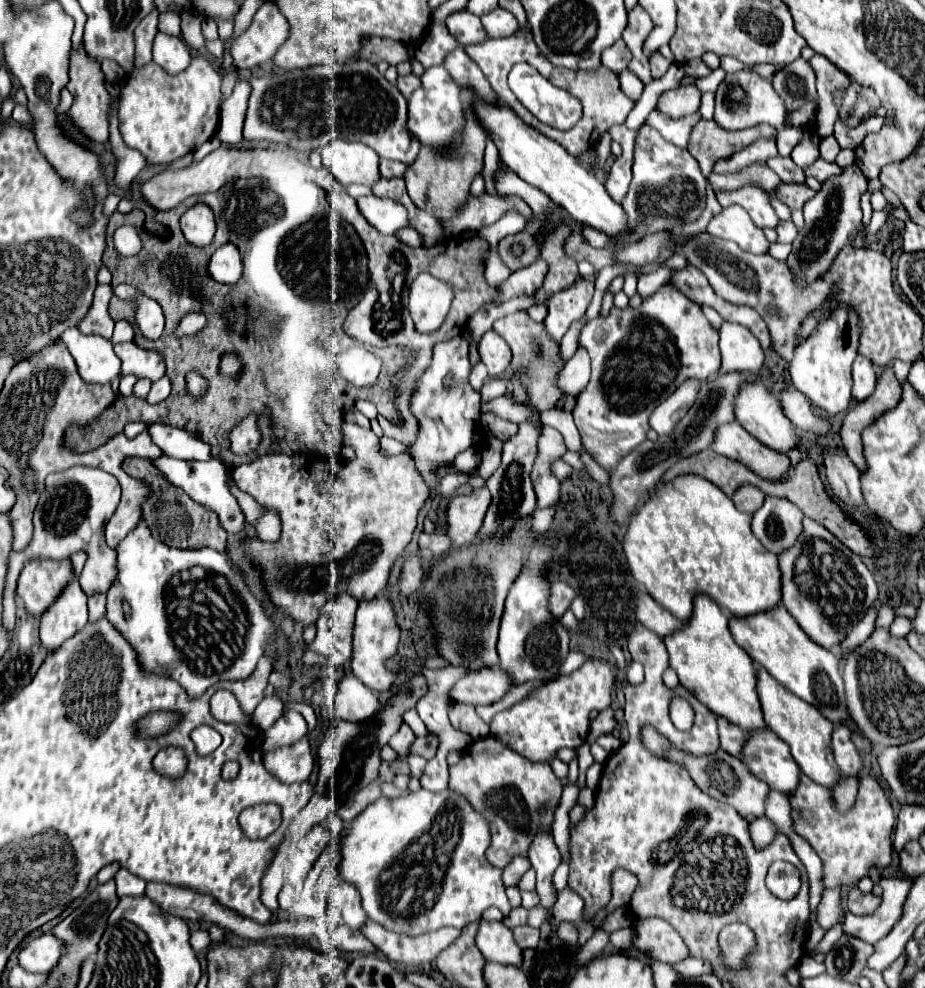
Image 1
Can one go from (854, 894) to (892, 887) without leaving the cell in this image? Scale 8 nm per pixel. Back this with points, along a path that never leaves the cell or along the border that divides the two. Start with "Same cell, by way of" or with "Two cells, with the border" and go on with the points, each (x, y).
Two cells, with the border (846, 912), (852, 915), (871, 915), (879, 907), (879, 904), (881, 904), (882, 897)

